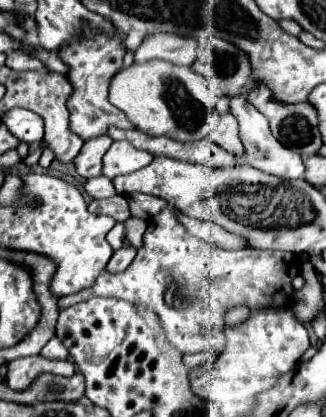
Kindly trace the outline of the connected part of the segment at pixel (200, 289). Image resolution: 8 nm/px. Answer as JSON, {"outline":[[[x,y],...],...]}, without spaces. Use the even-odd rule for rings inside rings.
{"outline":[[[169,206],[155,214],[149,220],[149,226],[143,234],[143,246],[137,250],[135,260],[129,264],[125,272],[119,274],[109,274],[103,272],[95,280],[91,288],[83,288],[77,294],[63,296],[59,300],[59,308],[73,306],[81,300],[89,300],[93,296],[117,296],[125,298],[127,302],[133,302],[135,306],[145,306],[151,308],[165,332],[169,342],[179,348],[183,354],[193,354],[193,352],[223,352],[225,348],[225,312],[229,312],[235,306],[247,306],[247,308],[285,308],[291,304],[293,296],[293,286],[291,280],[297,276],[299,268],[299,258],[297,254],[291,252],[279,252],[279,250],[223,250],[215,244],[209,244],[201,238],[193,238],[185,232],[183,224],[177,220],[175,210]]]}

